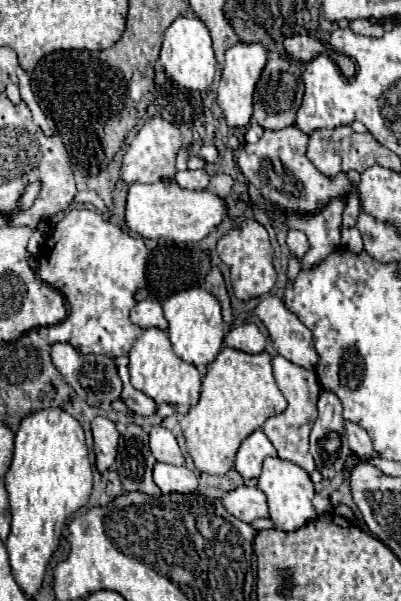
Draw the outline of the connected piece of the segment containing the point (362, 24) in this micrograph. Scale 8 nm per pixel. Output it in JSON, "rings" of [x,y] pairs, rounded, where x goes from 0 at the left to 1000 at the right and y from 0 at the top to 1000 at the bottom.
{"rings":[[[883,32],[883,35],[873,38],[873,48],[878,48],[883,55],[893,55],[893,58],[928,58],[928,62],[958,55],[958,48],[953,48],[943,38],[918,35],[918,32]]]}

